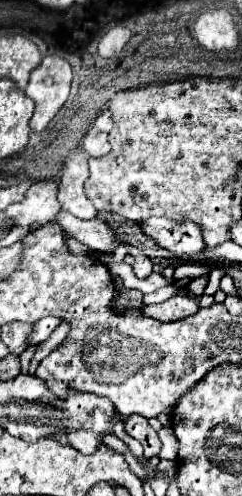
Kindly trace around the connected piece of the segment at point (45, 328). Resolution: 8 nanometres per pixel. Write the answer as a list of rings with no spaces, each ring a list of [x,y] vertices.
[[[43,317],[43,319],[39,319],[39,321],[33,325],[33,331],[31,331],[29,337],[27,337],[27,345],[39,345],[41,341],[45,341],[59,323],[61,323],[61,321],[59,321],[57,317]]]

